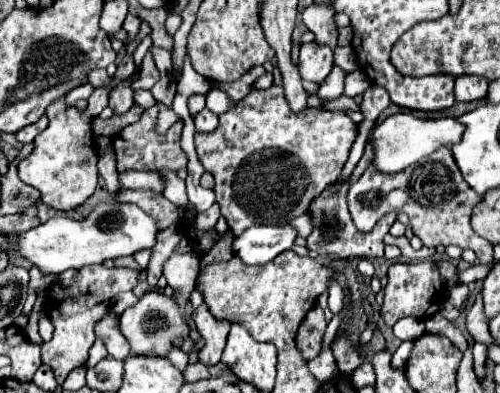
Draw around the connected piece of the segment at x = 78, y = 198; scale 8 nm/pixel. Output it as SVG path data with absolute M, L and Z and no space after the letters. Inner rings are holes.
M96 88L88 100L88 110L78 112L66 106L64 98L50 104L46 116L50 120L48 128L34 138L34 150L28 158L18 164L18 174L22 182L34 186L42 194L42 202L56 210L74 210L88 196L94 194L98 182L98 148L92 142L90 118L98 116L108 106L108 88Z

